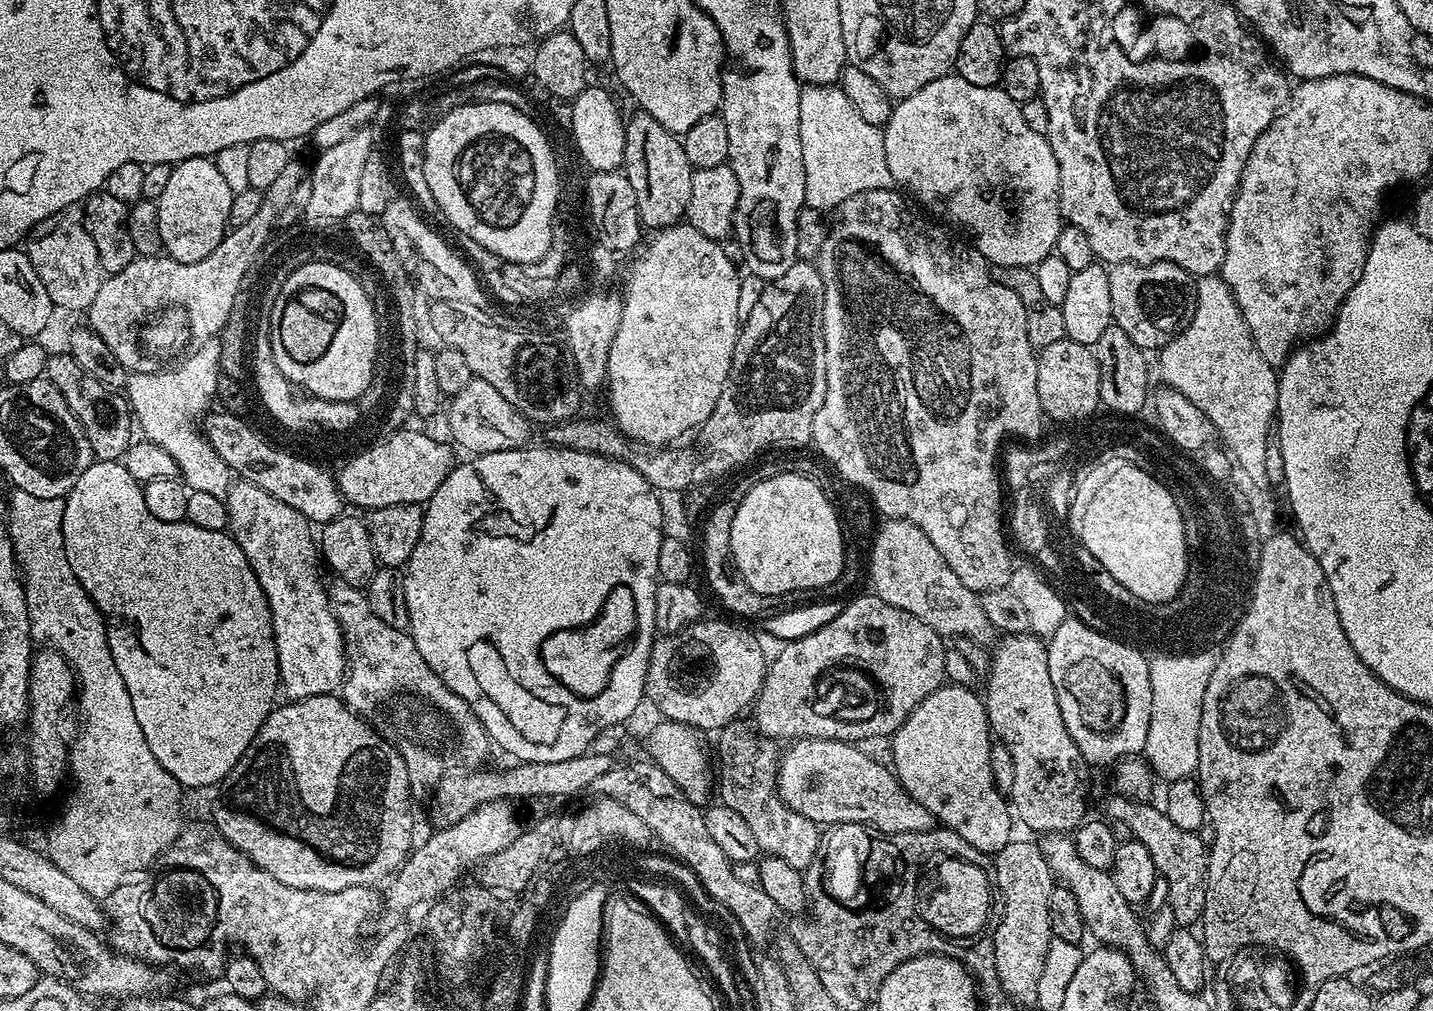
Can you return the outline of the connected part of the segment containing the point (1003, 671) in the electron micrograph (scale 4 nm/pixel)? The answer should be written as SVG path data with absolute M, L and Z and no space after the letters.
M1031 631L1004 634L995 641L990 655L988 693L983 693L982 699L993 737L1004 744L1014 758L1010 804L1015 819L1019 823L1021 820L1035 834L1071 833L1086 819L1090 765L1082 750L1074 746L1066 722L1062 722L1058 694L1054 694L1054 682L1050 682L1045 641L1033 636Z

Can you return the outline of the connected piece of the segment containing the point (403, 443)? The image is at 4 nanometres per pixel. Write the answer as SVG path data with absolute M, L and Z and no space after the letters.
M401 430L388 439L365 447L352 456L338 472L340 493L345 501L356 508L371 510L403 504L427 505L429 498L446 482L454 467L452 452L444 444L431 440L424 432Z

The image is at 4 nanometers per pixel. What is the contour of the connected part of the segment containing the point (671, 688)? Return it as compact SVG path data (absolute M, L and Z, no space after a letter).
M695 622L672 635L657 635L646 670L647 699L663 719L705 730L722 730L755 701L764 684L769 661L756 636L740 622Z

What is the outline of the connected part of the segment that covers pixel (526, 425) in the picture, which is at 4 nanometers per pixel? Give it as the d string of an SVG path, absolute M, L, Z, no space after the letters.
M473 378L469 384L462 386L462 390L458 390L456 396L451 397L446 416L447 412L448 428L452 431L453 438L468 454L514 450L529 443L528 435L531 434L533 425L517 408L510 406L510 402L506 402L506 398L502 398L502 394L498 394L490 382Z

